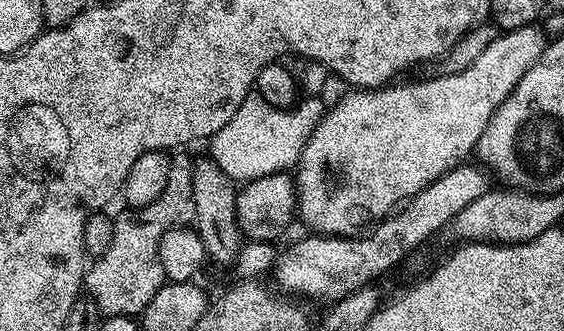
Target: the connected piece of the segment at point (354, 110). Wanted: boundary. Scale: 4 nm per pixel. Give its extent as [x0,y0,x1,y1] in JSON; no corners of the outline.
[296,25,548,236]

